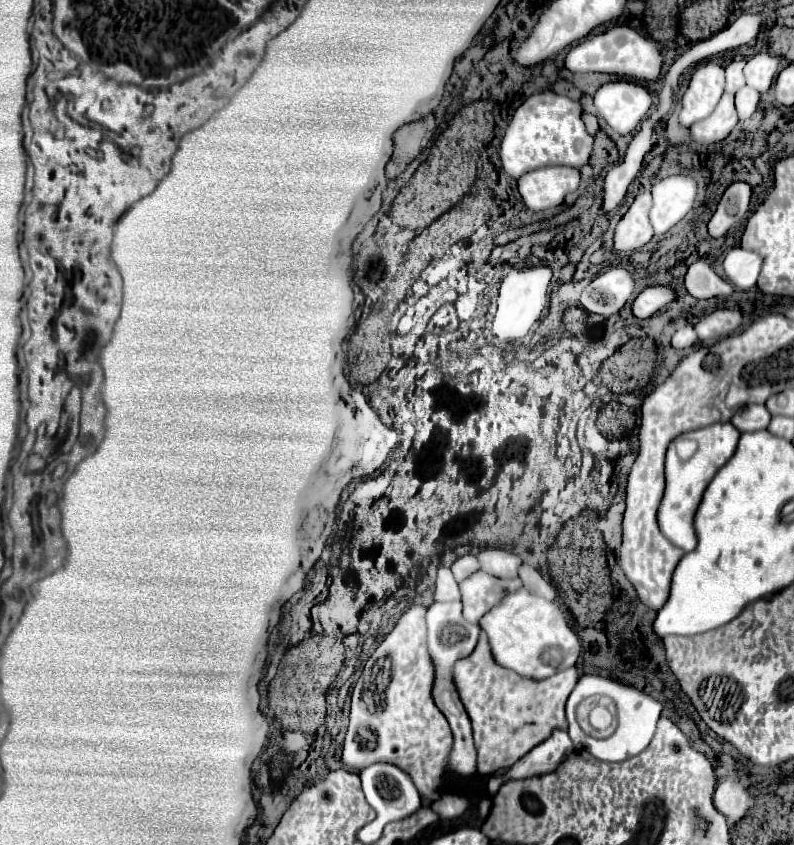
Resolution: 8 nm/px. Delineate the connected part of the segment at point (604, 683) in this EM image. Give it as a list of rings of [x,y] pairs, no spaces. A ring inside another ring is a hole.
[[[582,675],[578,685],[574,687],[572,695],[568,697],[568,703],[566,703],[566,717],[568,717],[568,723],[570,723],[568,735],[570,735],[576,749],[586,747],[600,761],[626,761],[626,759],[642,753],[648,747],[648,743],[654,737],[656,723],[660,719],[660,711],[662,711],[662,705],[656,699],[652,699],[650,695],[646,695],[646,693],[634,689],[634,687],[616,683],[612,679],[604,679],[600,675]],[[592,695],[608,695],[618,707],[618,729],[608,739],[594,739],[594,737],[586,735],[576,721],[576,707],[580,705],[580,701],[584,701],[586,697],[592,697]]]

